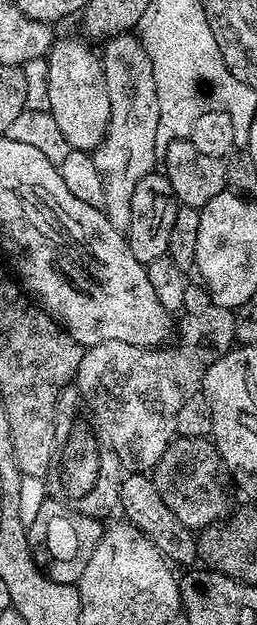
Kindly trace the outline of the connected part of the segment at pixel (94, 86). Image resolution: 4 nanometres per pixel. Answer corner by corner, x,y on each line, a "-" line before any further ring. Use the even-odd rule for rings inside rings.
59,37
44,59
44,102
71,150
92,152
104,140
110,115
101,57
89,41

